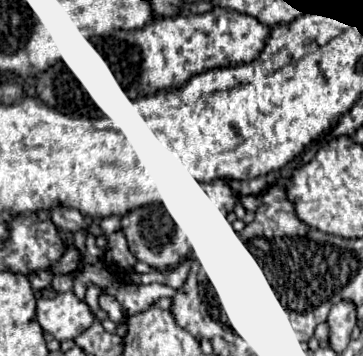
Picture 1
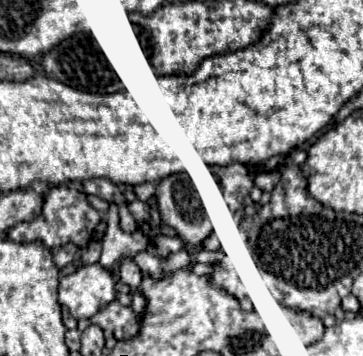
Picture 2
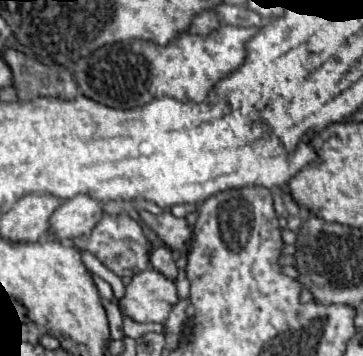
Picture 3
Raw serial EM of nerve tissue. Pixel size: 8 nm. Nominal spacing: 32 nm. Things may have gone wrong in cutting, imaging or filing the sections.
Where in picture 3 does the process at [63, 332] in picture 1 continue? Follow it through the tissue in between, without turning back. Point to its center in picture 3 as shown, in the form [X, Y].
[150, 296]

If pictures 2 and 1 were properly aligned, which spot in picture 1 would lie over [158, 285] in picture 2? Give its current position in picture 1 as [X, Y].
[135, 313]

